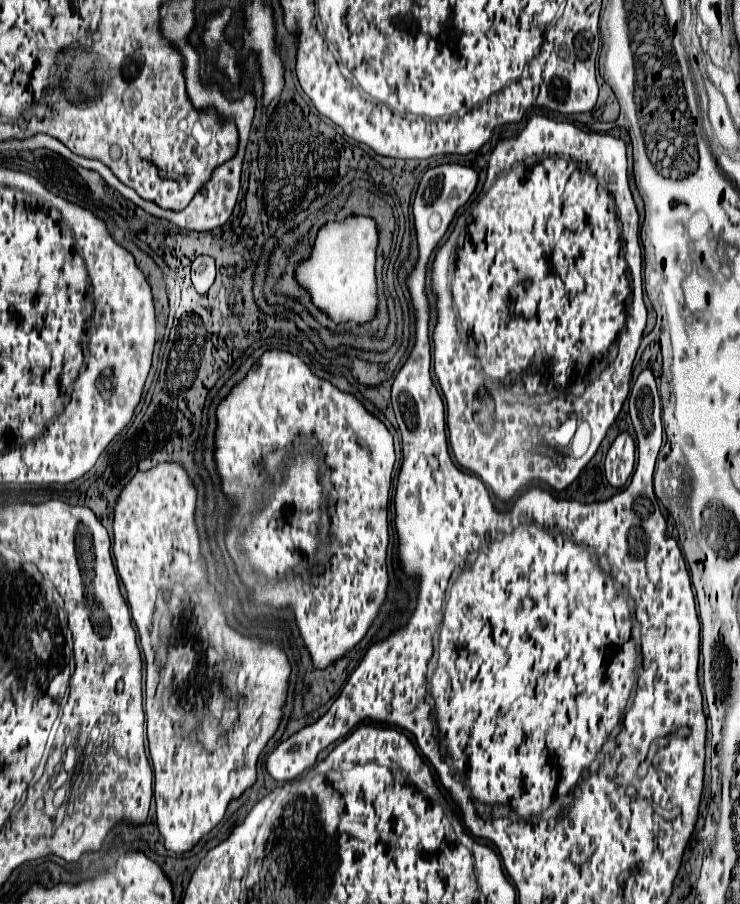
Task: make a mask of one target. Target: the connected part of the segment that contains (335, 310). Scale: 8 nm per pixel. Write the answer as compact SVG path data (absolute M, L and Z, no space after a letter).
M356 216L346 222L326 224L314 244L312 256L298 268L298 282L308 288L312 302L330 314L332 320L366 322L376 310L376 222L372 218Z

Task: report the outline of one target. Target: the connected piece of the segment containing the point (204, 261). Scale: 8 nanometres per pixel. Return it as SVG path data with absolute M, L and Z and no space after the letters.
M198 256L192 262L192 284L200 294L204 294L212 286L214 276L216 276L216 262L212 256Z

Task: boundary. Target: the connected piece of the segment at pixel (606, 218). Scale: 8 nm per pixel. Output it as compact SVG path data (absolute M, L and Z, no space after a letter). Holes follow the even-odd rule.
M532 116L520 136L500 140L496 144L488 170L502 168L508 168L508 172L500 172L500 176L496 176L496 180L482 194L482 198L472 204L464 226L466 230L458 230L458 234L448 238L446 244L436 250L432 260L430 288L436 298L436 326L432 334L436 358L432 360L434 374L448 404L446 426L452 454L464 470L482 478L482 482L494 492L500 502L508 502L520 492L524 492L528 486L532 486L532 482L542 482L562 492L592 460L602 440L606 438L606 432L616 422L631 388L632 366L642 340L642 332L646 328L646 306L642 300L640 280L642 260L624 260L620 228L616 220L616 202L612 200L612 196L632 196L628 188L626 144L620 138L598 132L582 132L568 122L552 122L546 116ZM442 260L448 260L448 288L444 284ZM618 336L618 360L612 360L612 364L608 364L608 368L604 368L582 394L586 402L582 418L592 424L592 442L588 452L578 460L564 456L558 456L554 460L550 456L530 450L498 450L496 430L484 430L474 420L474 402L480 394L486 394L480 390L506 390L514 396L524 396L524 392L528 392L526 386L530 380L536 380L536 386L570 382L572 374L576 370L582 370L582 366L592 368L594 360L610 360L616 344L614 338Z

